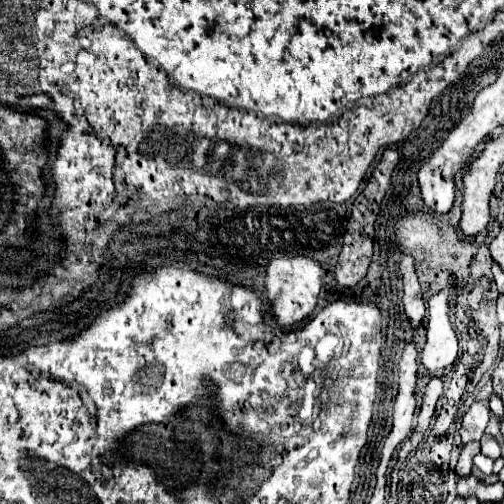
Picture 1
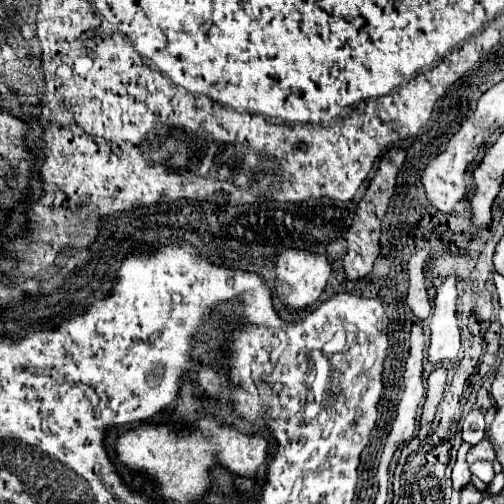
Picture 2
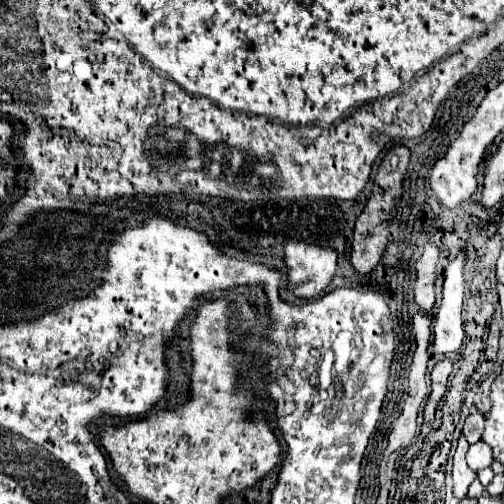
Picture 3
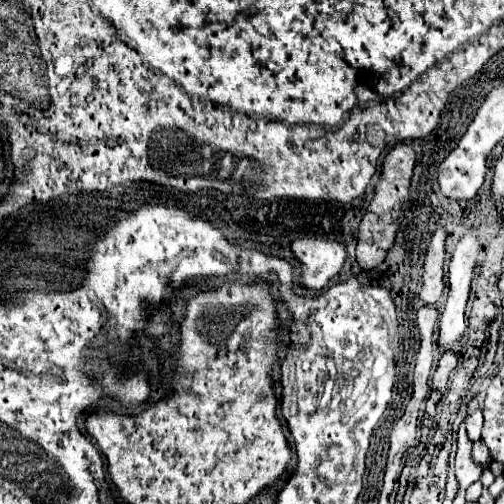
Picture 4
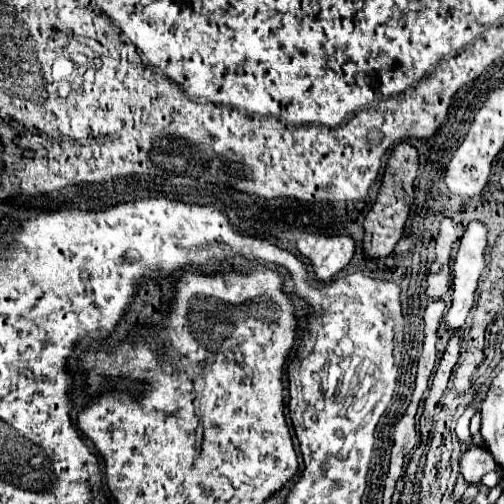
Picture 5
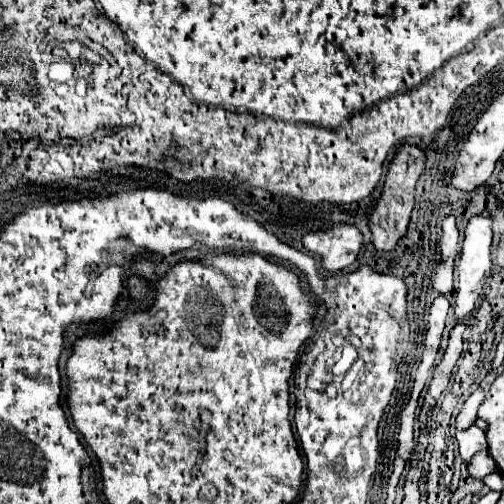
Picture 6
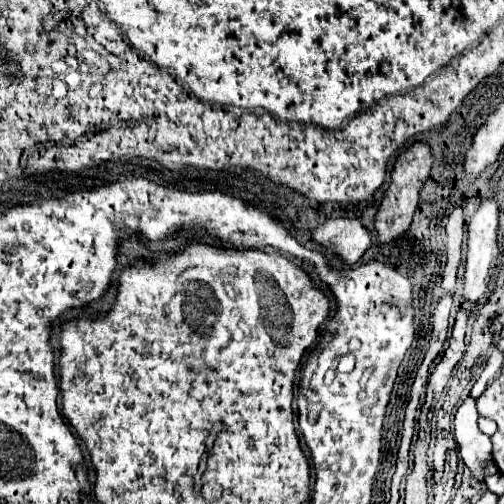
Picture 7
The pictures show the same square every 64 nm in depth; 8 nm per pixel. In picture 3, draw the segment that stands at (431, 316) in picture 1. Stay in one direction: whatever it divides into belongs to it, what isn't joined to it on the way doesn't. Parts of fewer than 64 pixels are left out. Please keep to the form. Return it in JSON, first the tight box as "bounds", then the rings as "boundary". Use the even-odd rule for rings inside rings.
{"bounds":[432,252,464,354],"boundary":[[[460,252],[456,260],[444,272],[442,298],[438,302],[438,312],[432,318],[432,354],[456,354],[464,338],[462,304],[464,304],[464,260]]]}

